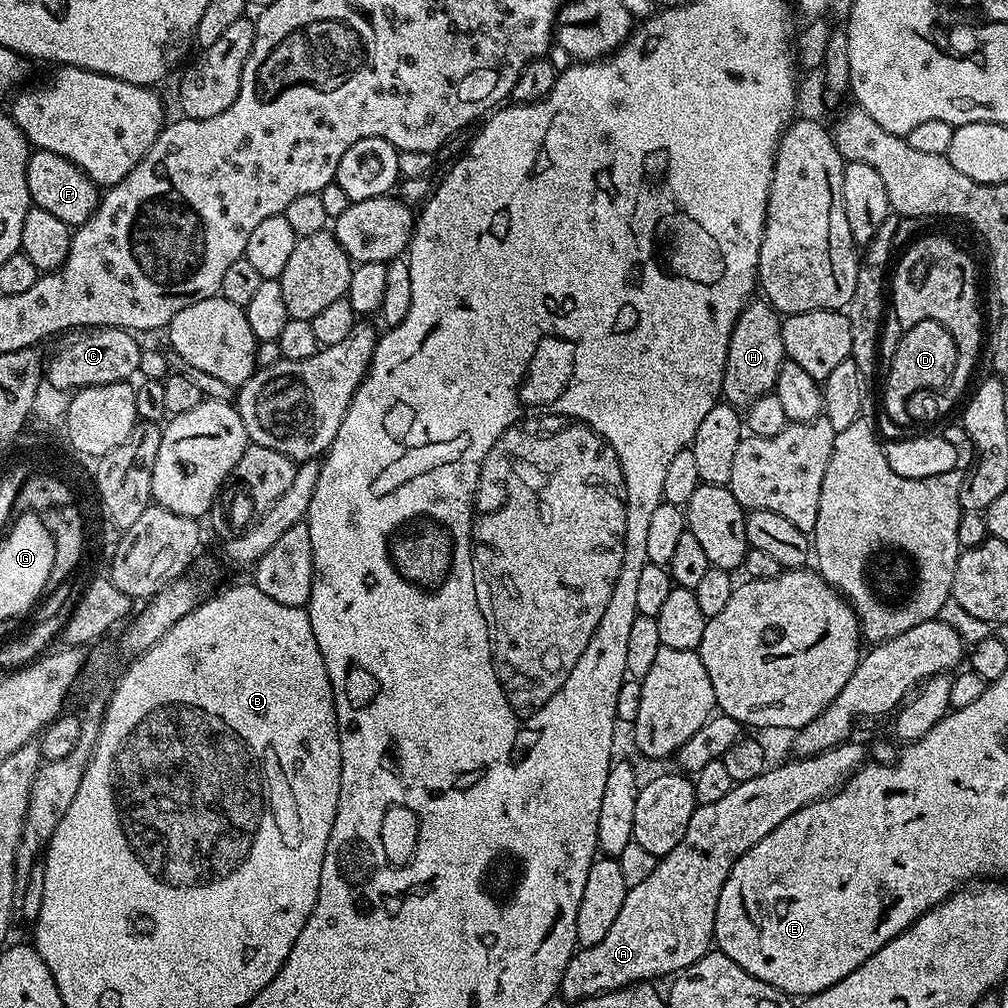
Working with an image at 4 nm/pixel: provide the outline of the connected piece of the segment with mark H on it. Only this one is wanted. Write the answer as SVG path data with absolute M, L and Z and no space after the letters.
M756 298L744 305L730 334L726 354L726 370L722 378L722 396L737 410L747 410L759 396L769 395L775 389L778 370L786 359L780 333L781 317L775 308Z

